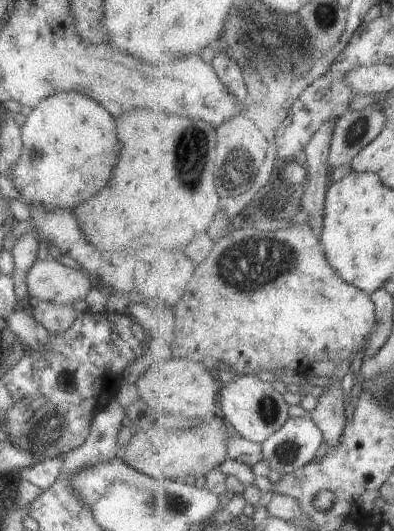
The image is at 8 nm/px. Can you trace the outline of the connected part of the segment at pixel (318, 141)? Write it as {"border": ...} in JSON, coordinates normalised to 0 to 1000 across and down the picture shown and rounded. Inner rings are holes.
{"border":[[[863,220],[822,232],[774,281],[782,337],[769,369],[769,395],[784,409],[777,422],[805,437],[807,446],[815,446],[812,437],[820,433],[825,369],[838,348],[838,273],[860,224]]]}

